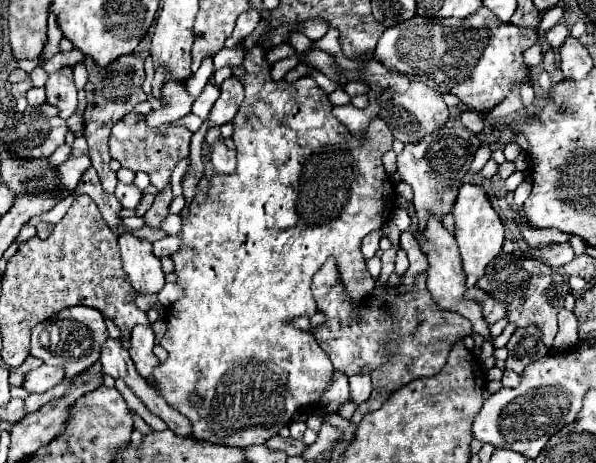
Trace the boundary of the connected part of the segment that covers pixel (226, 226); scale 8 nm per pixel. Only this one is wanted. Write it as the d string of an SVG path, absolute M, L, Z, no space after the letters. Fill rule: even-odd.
M253 47L245 53L245 59L241 63L243 67L243 87L245 87L245 99L239 109L239 113L233 119L233 141L237 147L237 169L235 173L221 175L213 173L209 179L209 187L205 191L195 191L193 203L189 207L189 215L183 217L183 227L181 227L181 245L179 249L171 255L175 263L175 275L177 283L183 287L185 295L177 299L169 311L167 311L167 333L161 339L161 347L169 353L169 359L161 363L155 369L155 383L153 387L163 395L163 399L179 409L191 423L193 423L193 433L197 441L207 441L215 445L227 445L227 447L249 447L249 445L259 445L267 441L273 435L279 435L279 429L287 425L293 417L293 413L299 407L307 407L311 403L317 403L323 395L323 391L329 387L331 379L331 363L323 355L321 347L317 345L313 335L303 335L303 331L293 329L287 325L289 319L299 317L299 315L315 315L315 299L311 295L311 277L321 269L321 265L327 261L327 257L335 257L339 261L341 273L343 273L343 284L345 290L354 303L361 303L363 297L367 297L375 288L375 280L367 273L365 259L361 253L361 241L367 233L373 229L381 229L385 223L385 213L393 211L395 207L395 187L391 181L387 181L387 173L383 169L383 153L387 153L393 145L393 135L387 129L387 125L381 121L381 117L371 119L371 127L365 129L365 137L359 139L355 137L343 123L339 123L333 115L333 105L327 99L327 93L311 81L311 85L299 85L299 83L287 83L287 81L273 81L271 79L271 63L267 63L265 49L263 47ZM191 393L203 395L203 405L197 407L189 401Z

